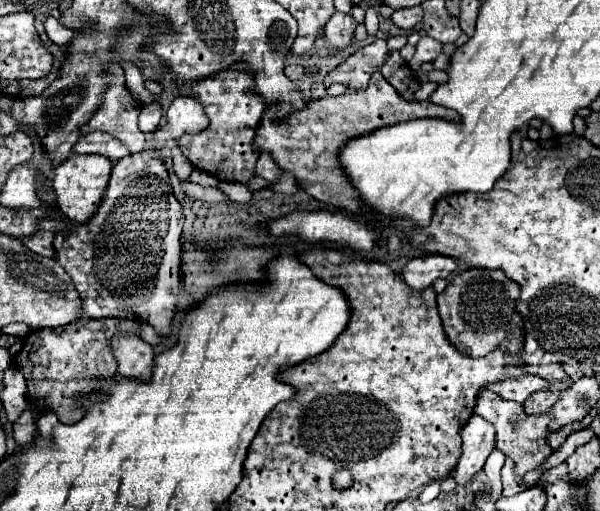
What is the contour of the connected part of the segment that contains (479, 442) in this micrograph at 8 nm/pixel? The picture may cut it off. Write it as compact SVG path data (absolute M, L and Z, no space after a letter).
M471 416L467 428L461 432L461 438L463 454L455 466L453 478L457 484L467 484L477 472L483 470L483 464L495 444L495 428L481 416Z

